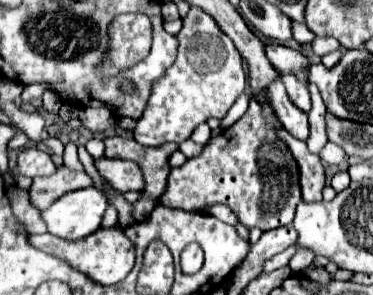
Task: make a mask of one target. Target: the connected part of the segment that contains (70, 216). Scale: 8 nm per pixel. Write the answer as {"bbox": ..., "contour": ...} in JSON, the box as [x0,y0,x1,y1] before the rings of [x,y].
{"bbox":[42,188,106,240],"contour":[[[82,188],[58,198],[42,212],[42,220],[50,234],[66,240],[80,240],[100,228],[106,208],[106,196],[100,190]]]}

